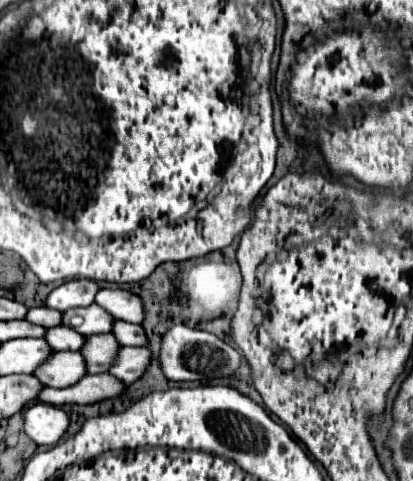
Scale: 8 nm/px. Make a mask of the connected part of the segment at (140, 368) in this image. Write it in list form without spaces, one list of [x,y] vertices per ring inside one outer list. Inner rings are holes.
[[[123,347],[119,351],[117,363],[111,367],[111,375],[125,381],[127,385],[135,383],[151,363],[151,351],[143,347]]]

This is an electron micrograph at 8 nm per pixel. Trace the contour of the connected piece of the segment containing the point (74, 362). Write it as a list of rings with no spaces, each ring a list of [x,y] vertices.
[[[61,351],[51,355],[37,371],[35,377],[47,387],[71,387],[83,375],[87,375],[87,365],[79,351]]]

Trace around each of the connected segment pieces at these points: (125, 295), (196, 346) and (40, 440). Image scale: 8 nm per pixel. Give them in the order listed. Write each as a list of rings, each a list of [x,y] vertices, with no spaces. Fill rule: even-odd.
[[[101,289],[95,303],[109,311],[115,319],[129,323],[143,323],[143,299],[125,289]]]
[[[175,325],[163,337],[159,359],[165,377],[171,381],[213,381],[219,377],[231,377],[241,367],[243,357],[237,349],[233,349],[233,345],[215,337],[213,333]]]
[[[35,403],[25,413],[25,433],[37,445],[55,445],[69,429],[69,415],[47,403]]]

